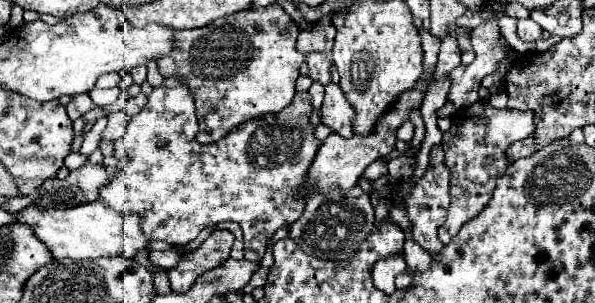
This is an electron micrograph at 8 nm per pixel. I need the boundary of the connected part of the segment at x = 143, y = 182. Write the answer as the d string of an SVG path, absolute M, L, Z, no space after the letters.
M167 77L153 89L145 109L131 119L127 135L123 137L123 151L129 161L123 171L101 189L99 199L117 213L137 213L141 217L141 231L145 231L149 239L161 239L171 245L187 245L215 221L235 221L243 229L245 259L261 261L271 235L283 225L295 223L305 209L305 201L301 199L305 187L301 187L301 183L305 183L305 171L309 171L309 163L313 163L313 155L319 147L309 117L309 93L295 93L293 103L285 107L285 111L241 123L241 127L235 127L227 137L215 143L217 149L207 149L195 139L197 117L189 89L177 77Z

